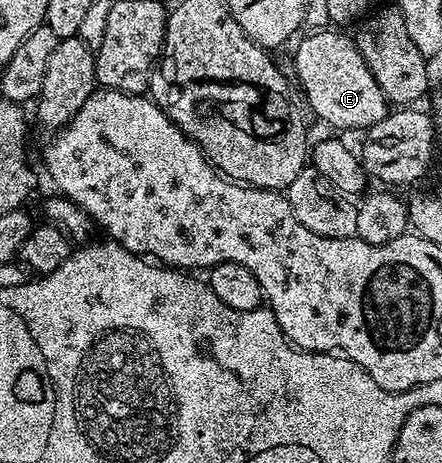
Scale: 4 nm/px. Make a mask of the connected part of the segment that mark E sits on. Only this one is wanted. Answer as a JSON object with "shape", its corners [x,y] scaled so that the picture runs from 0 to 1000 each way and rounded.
{"shape":[[[774,65],[704,67],[699,73],[692,73],[701,78],[688,80],[683,89],[679,89],[681,84],[672,89],[672,95],[676,93],[674,106],[670,106],[665,112],[665,151],[674,160],[674,173],[676,173],[676,175],[672,173],[672,179],[679,184],[679,199],[681,205],[688,210],[688,216],[690,216],[688,205],[692,205],[692,216],[697,222],[701,222],[704,238],[710,240],[713,246],[719,248],[722,255],[729,257],[733,266],[749,268],[749,272],[756,276],[812,276],[812,281],[826,281],[830,276],[839,276],[842,270],[848,268],[851,263],[860,263],[862,259],[867,259],[871,251],[880,251],[887,240],[887,233],[885,227],[878,222],[871,203],[864,201],[860,186],[851,177],[851,168],[842,164],[842,151],[837,151],[828,140],[828,136],[824,134],[824,125],[814,117],[814,108],[810,106],[808,93],[803,93],[803,89],[794,84],[794,80],[790,86],[790,82],[783,80],[781,73],[774,69],[781,67]]]}

